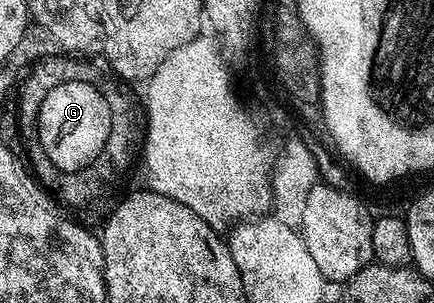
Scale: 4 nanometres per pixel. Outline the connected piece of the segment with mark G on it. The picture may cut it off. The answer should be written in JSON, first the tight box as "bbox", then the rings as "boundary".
{"bbox":[35,82,111,173],"boundary":[[[71,82],[53,88],[43,100],[35,125],[35,138],[55,168],[73,173],[90,166],[100,156],[110,130],[111,108],[107,108],[107,100],[103,100],[91,84]]]}

